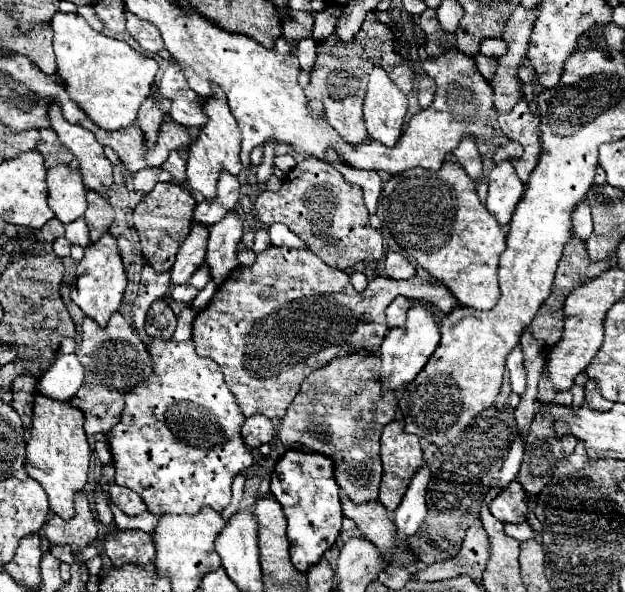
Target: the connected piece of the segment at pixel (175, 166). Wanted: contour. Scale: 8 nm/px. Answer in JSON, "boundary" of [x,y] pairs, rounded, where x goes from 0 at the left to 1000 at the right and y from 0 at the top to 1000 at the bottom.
{"boundary":[[[275,255],[275,258],[269,262],[269,269],[262,272],[259,285],[269,289],[269,292],[275,292],[285,309],[294,309],[294,306],[298,306],[298,275],[294,275],[294,269],[285,262],[285,255]]]}

